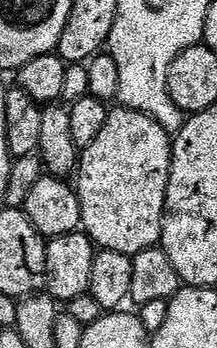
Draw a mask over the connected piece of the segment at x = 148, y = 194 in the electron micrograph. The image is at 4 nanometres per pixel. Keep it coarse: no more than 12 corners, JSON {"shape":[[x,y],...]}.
{"shape":[[110,109],[75,171],[94,247],[160,243],[171,135]]}

